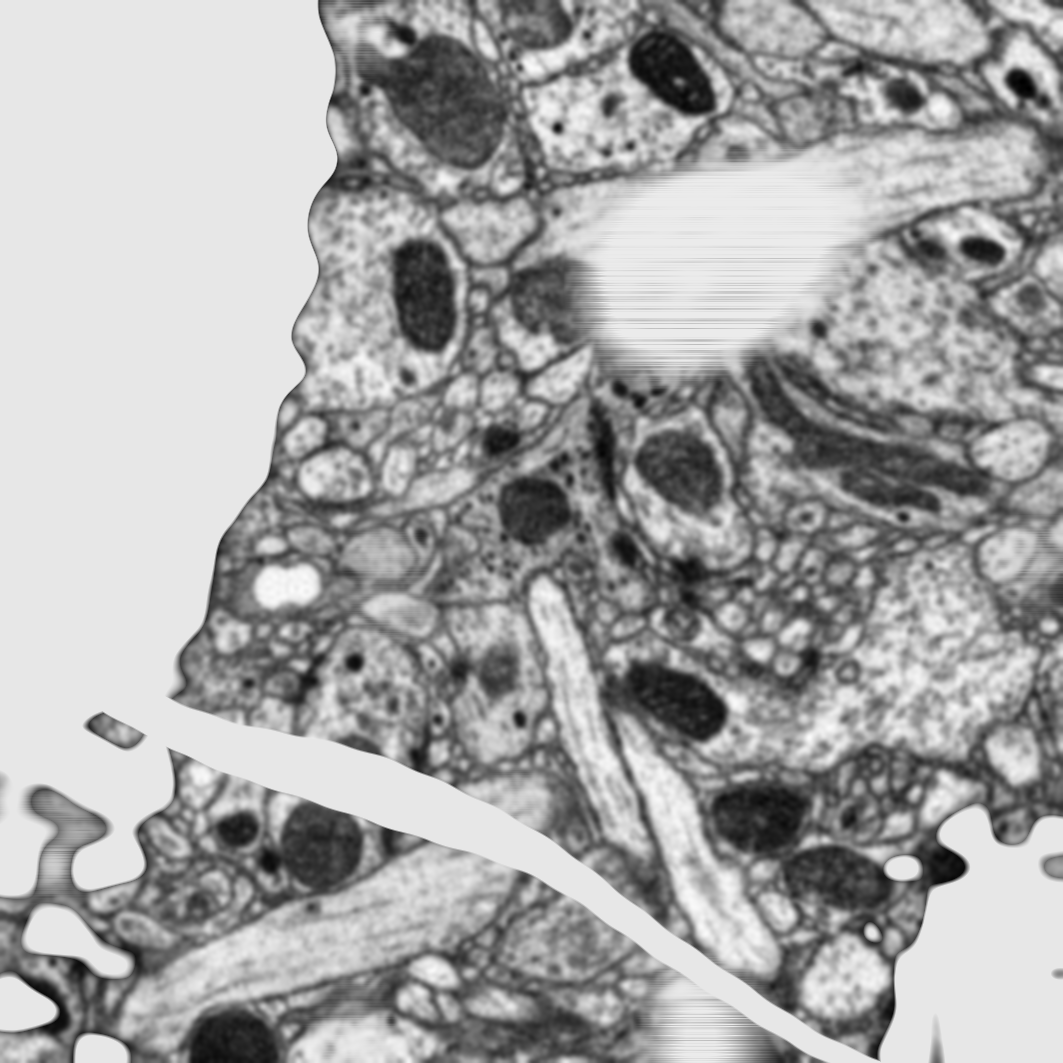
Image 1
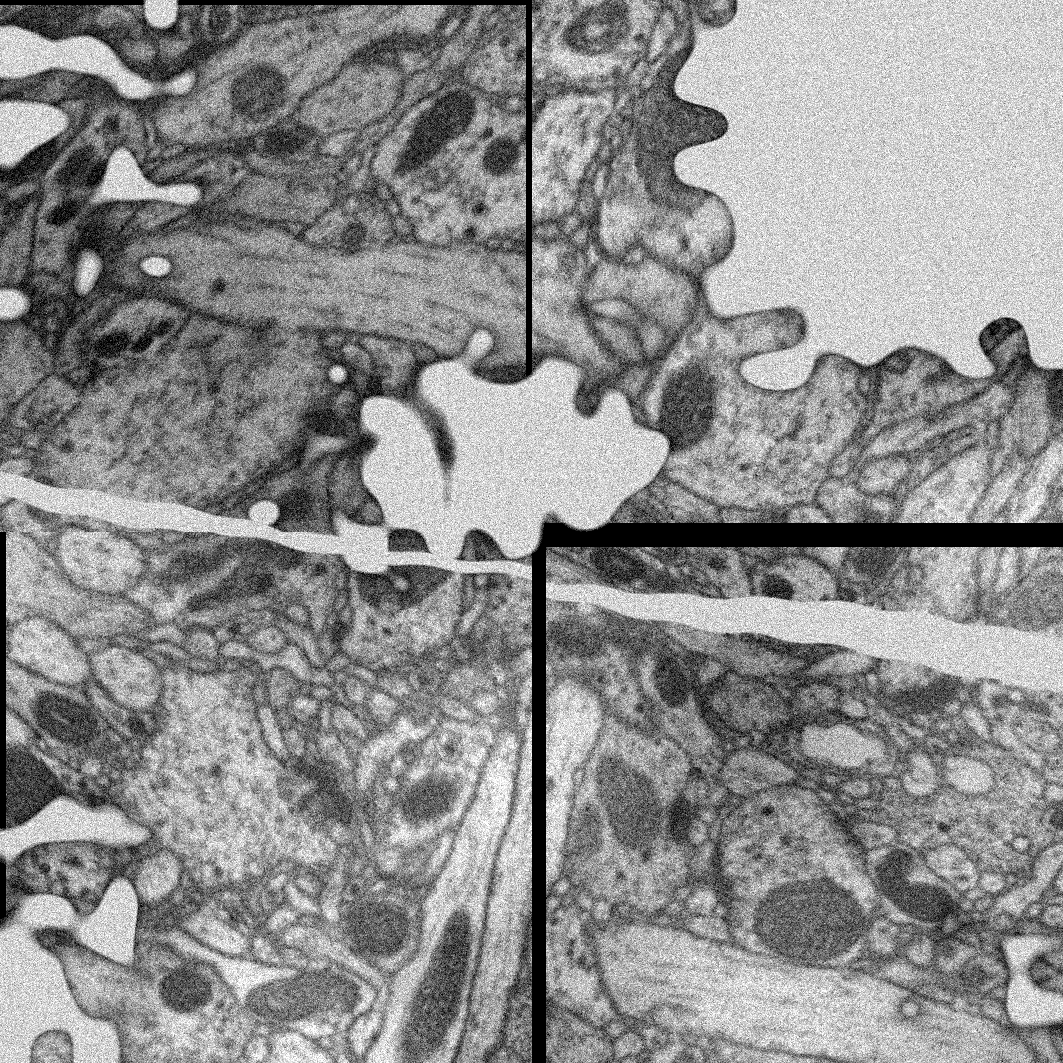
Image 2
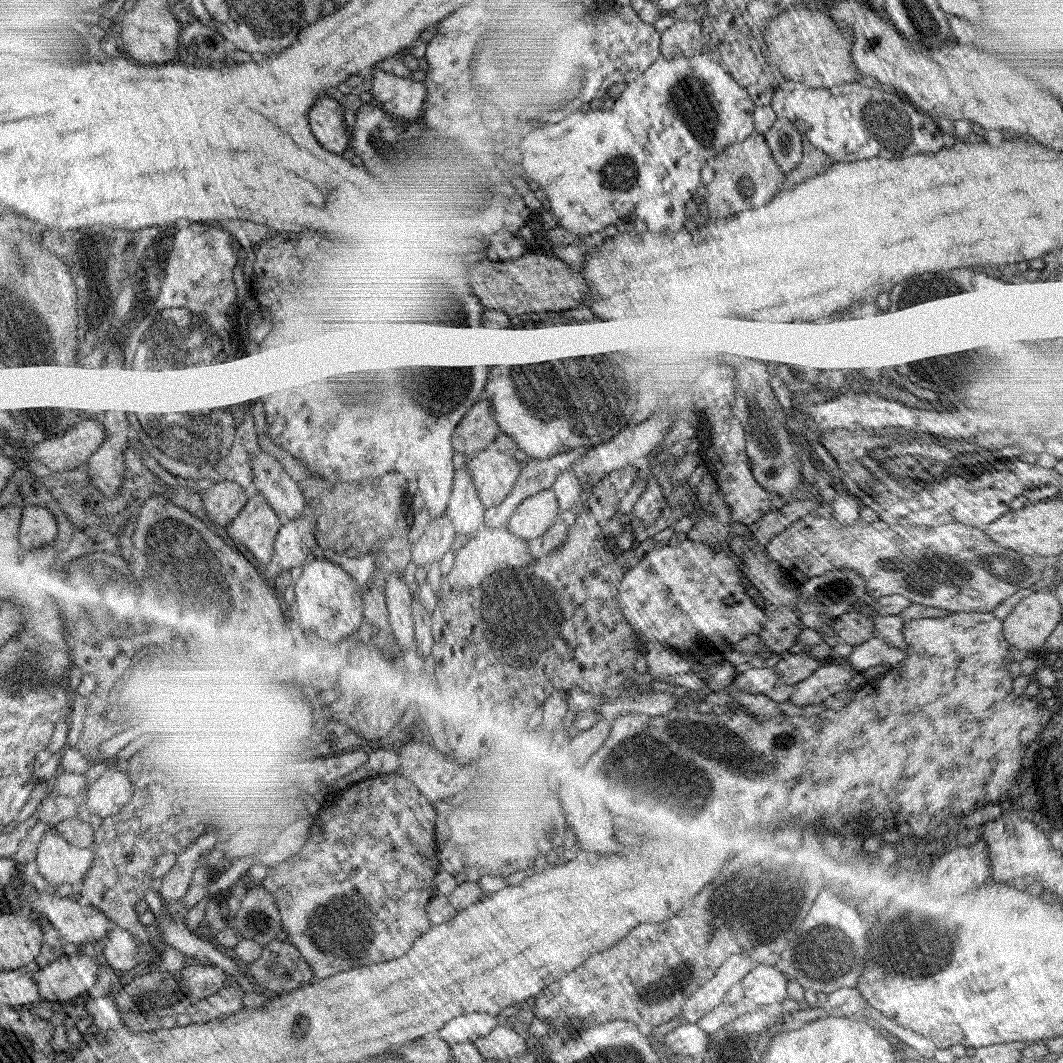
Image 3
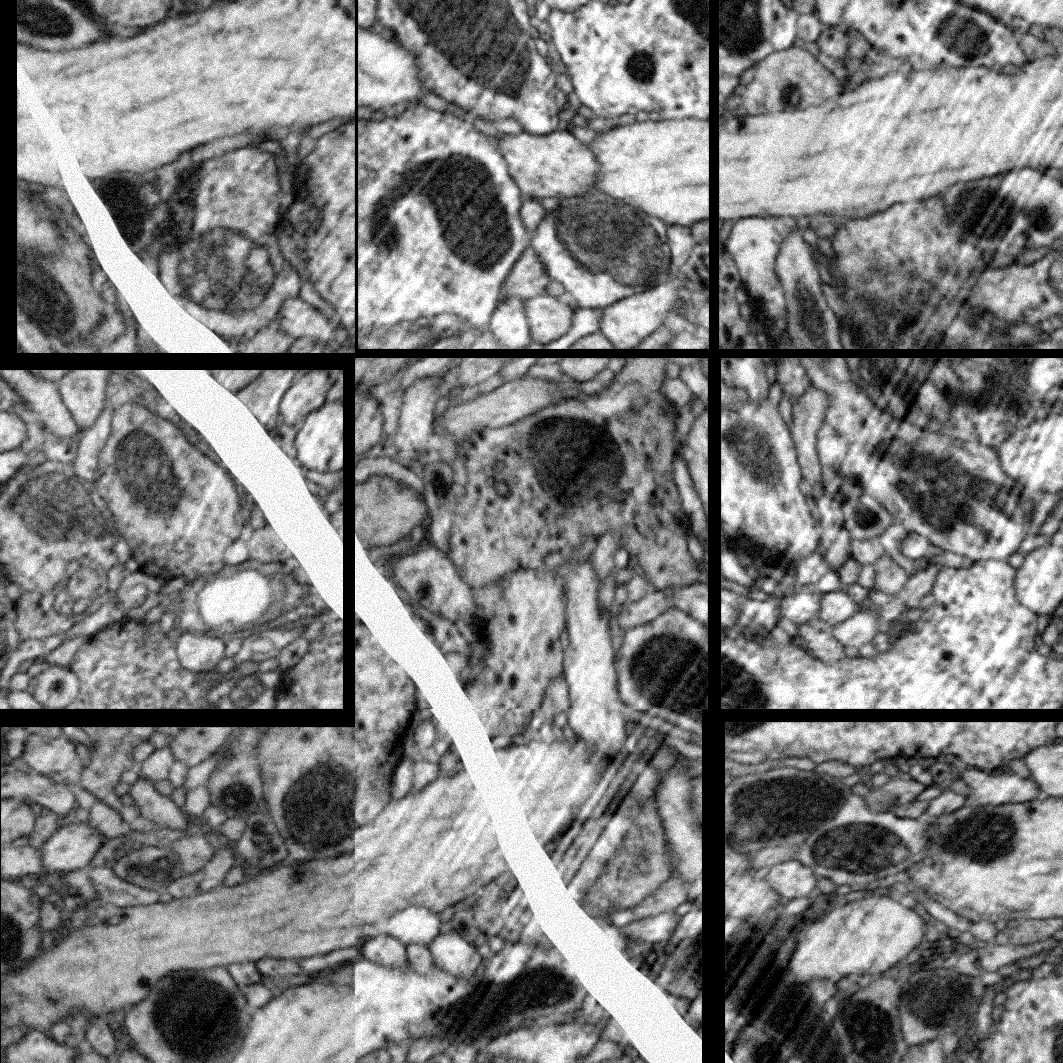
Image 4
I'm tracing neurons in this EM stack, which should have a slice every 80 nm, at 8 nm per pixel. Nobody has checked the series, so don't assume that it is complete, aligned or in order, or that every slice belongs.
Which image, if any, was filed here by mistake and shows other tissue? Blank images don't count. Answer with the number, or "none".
none

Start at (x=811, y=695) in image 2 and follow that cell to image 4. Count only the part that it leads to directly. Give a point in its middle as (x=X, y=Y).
(x=268, y=545)

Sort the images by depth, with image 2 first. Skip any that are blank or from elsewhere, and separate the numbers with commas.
2, 1, 4, 3

